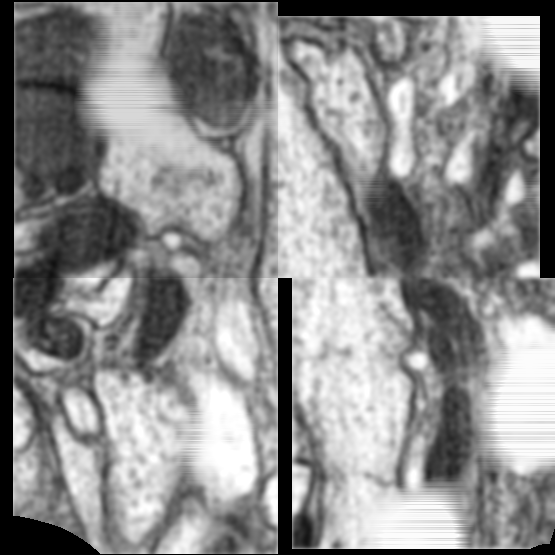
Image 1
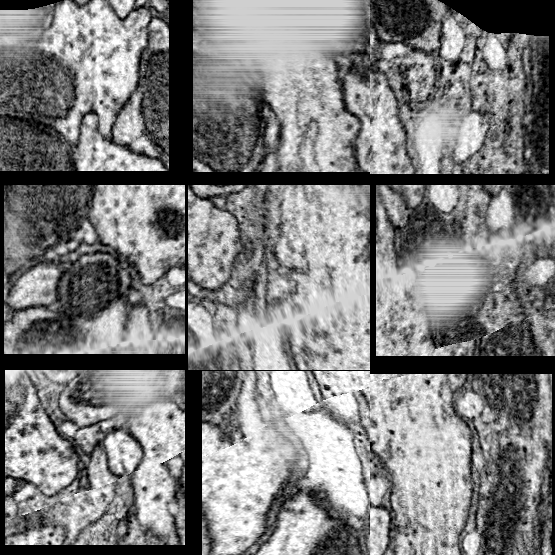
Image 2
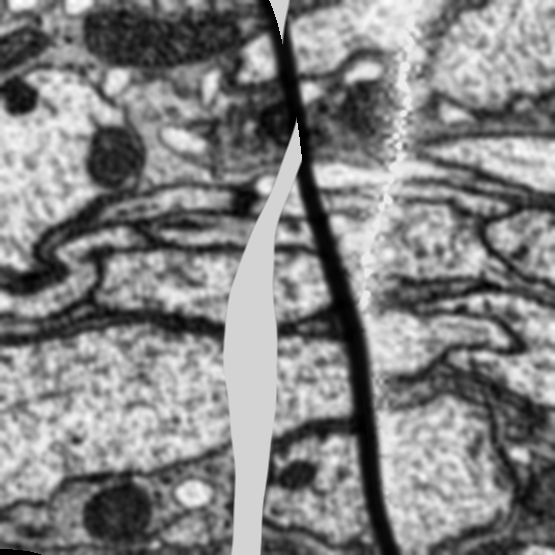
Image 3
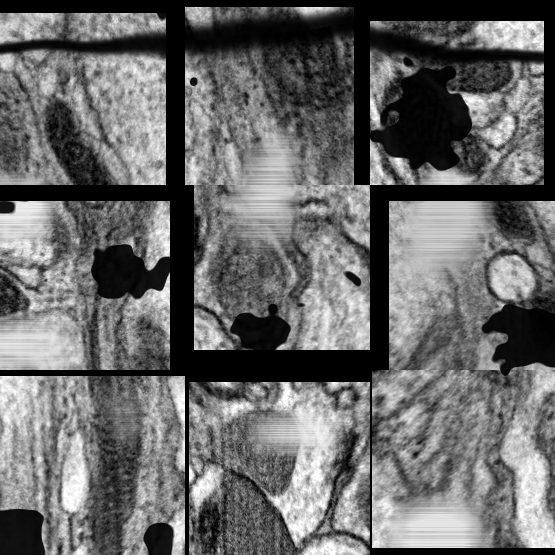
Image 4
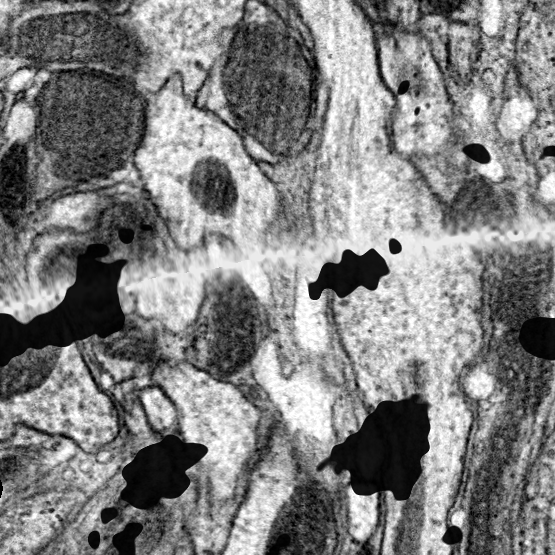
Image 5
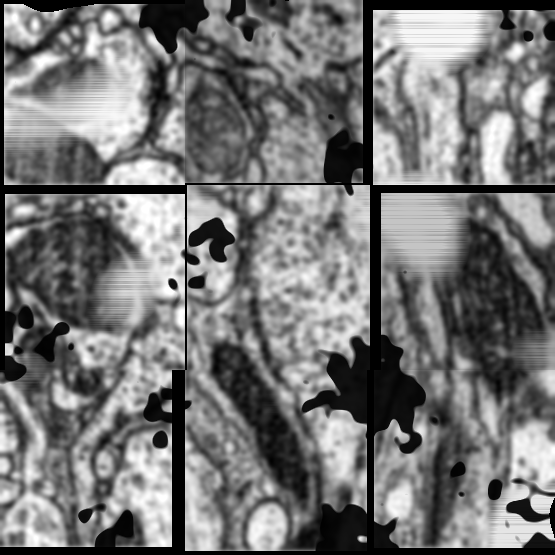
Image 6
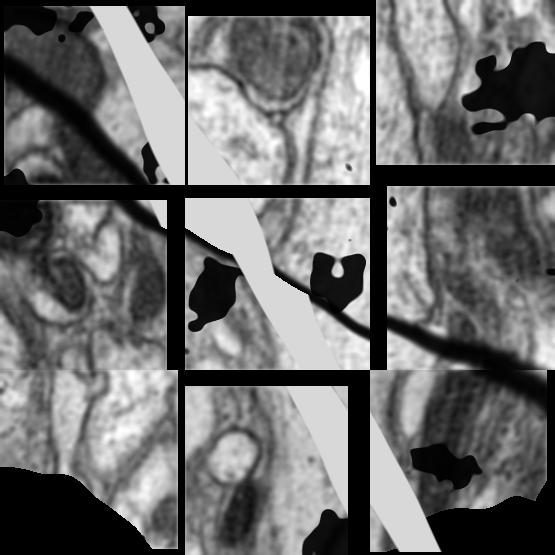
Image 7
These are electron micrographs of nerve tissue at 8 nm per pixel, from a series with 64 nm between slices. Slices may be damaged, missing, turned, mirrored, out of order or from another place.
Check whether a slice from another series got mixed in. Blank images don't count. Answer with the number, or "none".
3

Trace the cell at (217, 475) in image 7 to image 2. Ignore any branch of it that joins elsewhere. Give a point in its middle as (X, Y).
(372, 526)

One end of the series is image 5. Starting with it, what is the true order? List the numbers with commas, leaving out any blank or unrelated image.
5, 2, 1, 7, 4, 6

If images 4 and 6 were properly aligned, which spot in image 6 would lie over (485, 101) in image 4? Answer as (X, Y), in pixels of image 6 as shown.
(110, 338)

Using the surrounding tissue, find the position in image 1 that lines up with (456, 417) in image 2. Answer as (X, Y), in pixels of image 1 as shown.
(398, 370)

